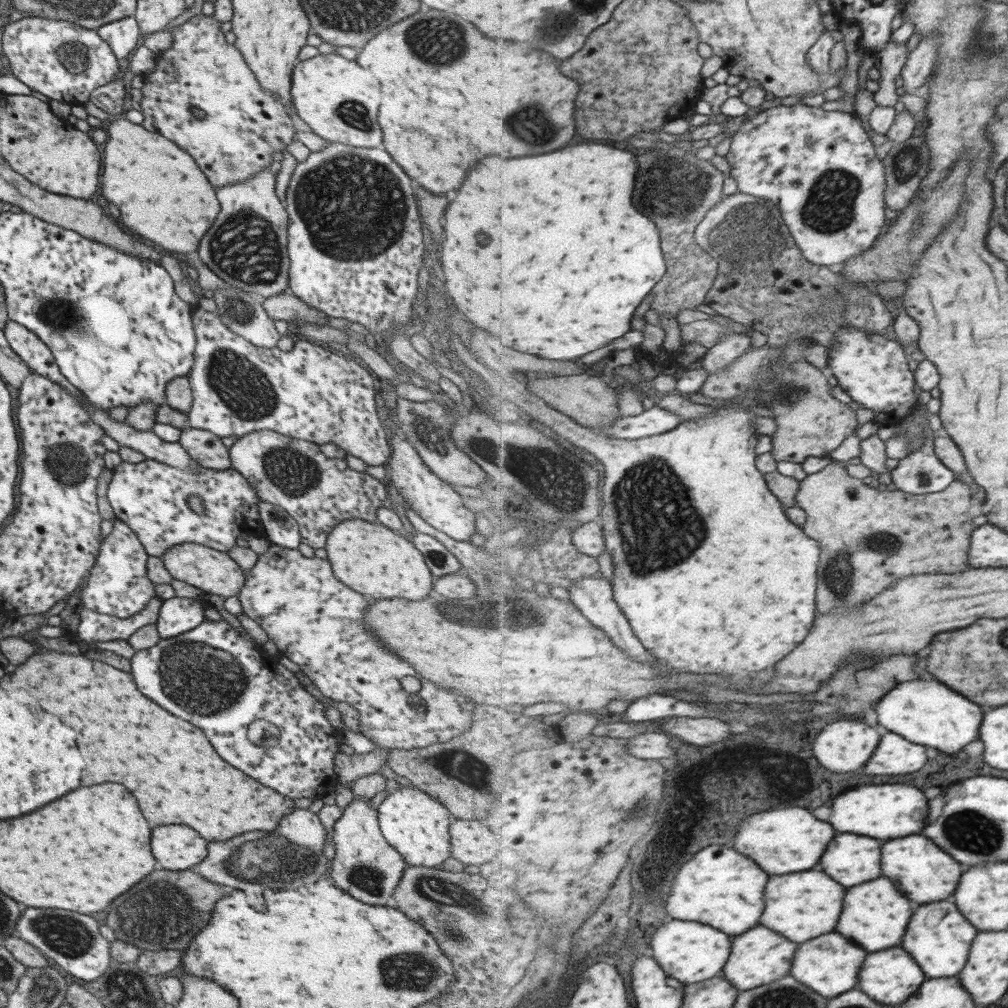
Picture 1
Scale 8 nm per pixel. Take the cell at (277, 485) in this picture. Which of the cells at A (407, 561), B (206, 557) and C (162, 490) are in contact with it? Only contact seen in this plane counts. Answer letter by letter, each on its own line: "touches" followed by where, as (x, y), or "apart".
A: touches (344, 520)
B: apart
C: touches (239, 473)

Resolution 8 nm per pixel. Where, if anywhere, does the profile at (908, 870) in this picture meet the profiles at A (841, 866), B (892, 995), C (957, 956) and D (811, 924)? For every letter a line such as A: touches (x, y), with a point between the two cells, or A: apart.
A: touches (881, 859)
B: apart
C: touches (934, 901)
D: apart

